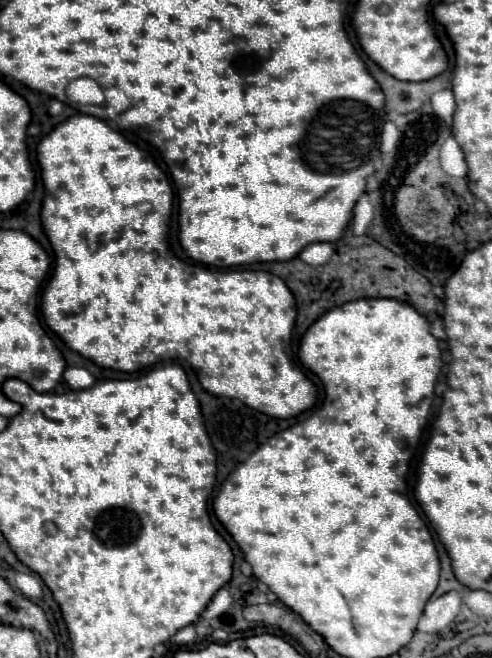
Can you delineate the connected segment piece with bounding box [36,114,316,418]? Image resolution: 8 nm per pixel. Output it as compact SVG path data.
M76 114L62 124L58 124L50 134L46 134L38 148L36 148L36 158L40 164L40 176L44 184L44 200L42 200L42 210L40 210L40 220L44 226L44 232L52 244L54 250L54 272L50 278L50 284L44 288L42 294L42 316L52 332L56 332L70 350L78 352L80 356L96 362L102 368L110 368L116 372L140 372L144 368L150 368L160 362L176 362L176 364L190 364L198 376L200 386L214 394L214 396L226 396L226 398L236 398L242 400L246 406L268 414L272 418L292 418L298 416L300 412L308 410L316 402L316 386L306 378L302 370L296 370L282 344L284 340L290 340L294 320L296 320L296 306L294 306L294 296L286 288L286 284L266 272L256 272L256 270L212 270L200 264L186 264L180 258L174 256L174 252L168 246L166 234L168 234L168 222L172 214L172 188L166 178L166 174L156 166L154 158L140 150L136 144L128 142L122 134L112 130L104 120L98 120L94 116L86 114Z

